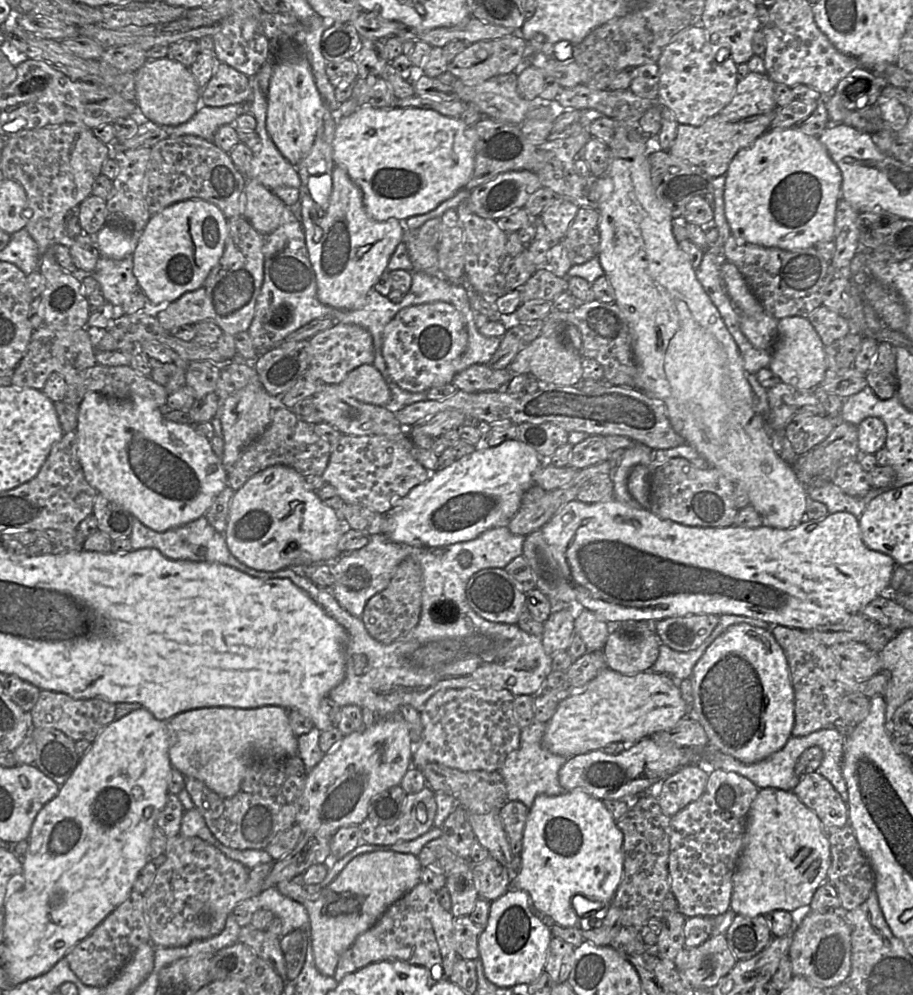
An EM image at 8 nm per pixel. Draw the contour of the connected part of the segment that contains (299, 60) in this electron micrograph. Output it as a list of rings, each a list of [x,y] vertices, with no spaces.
[[[300,56],[292,59],[277,59],[274,62],[267,92],[266,129],[281,154],[296,166],[311,149],[324,112],[324,101],[317,89],[312,69],[307,59]]]

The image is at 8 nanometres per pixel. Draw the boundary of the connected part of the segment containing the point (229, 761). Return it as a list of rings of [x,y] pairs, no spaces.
[[[277,705],[196,708],[179,713],[166,723],[172,767],[185,777],[202,781],[225,798],[240,791],[251,762],[282,760],[298,755],[298,741],[289,724],[288,710]]]

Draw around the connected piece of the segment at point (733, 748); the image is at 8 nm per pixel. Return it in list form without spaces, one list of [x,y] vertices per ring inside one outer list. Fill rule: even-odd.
[[[745,623],[729,626],[705,650],[694,666],[690,678],[693,684],[695,719],[700,722],[706,732],[709,742],[708,745],[717,748],[722,753],[730,755],[742,763],[753,764],[766,759],[773,753],[782,749],[788,739],[792,736],[792,729],[795,720],[795,700],[789,666],[784,651],[768,629],[762,629]]]

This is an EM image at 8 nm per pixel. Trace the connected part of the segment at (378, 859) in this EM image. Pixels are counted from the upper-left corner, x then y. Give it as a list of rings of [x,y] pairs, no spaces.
[[[375,851],[354,858],[320,891],[308,892],[302,883],[294,881],[282,881],[275,887],[282,895],[305,906],[316,968],[321,974],[333,977],[341,955],[358,936],[372,928],[391,905],[421,883],[422,870],[418,857],[411,853]]]

